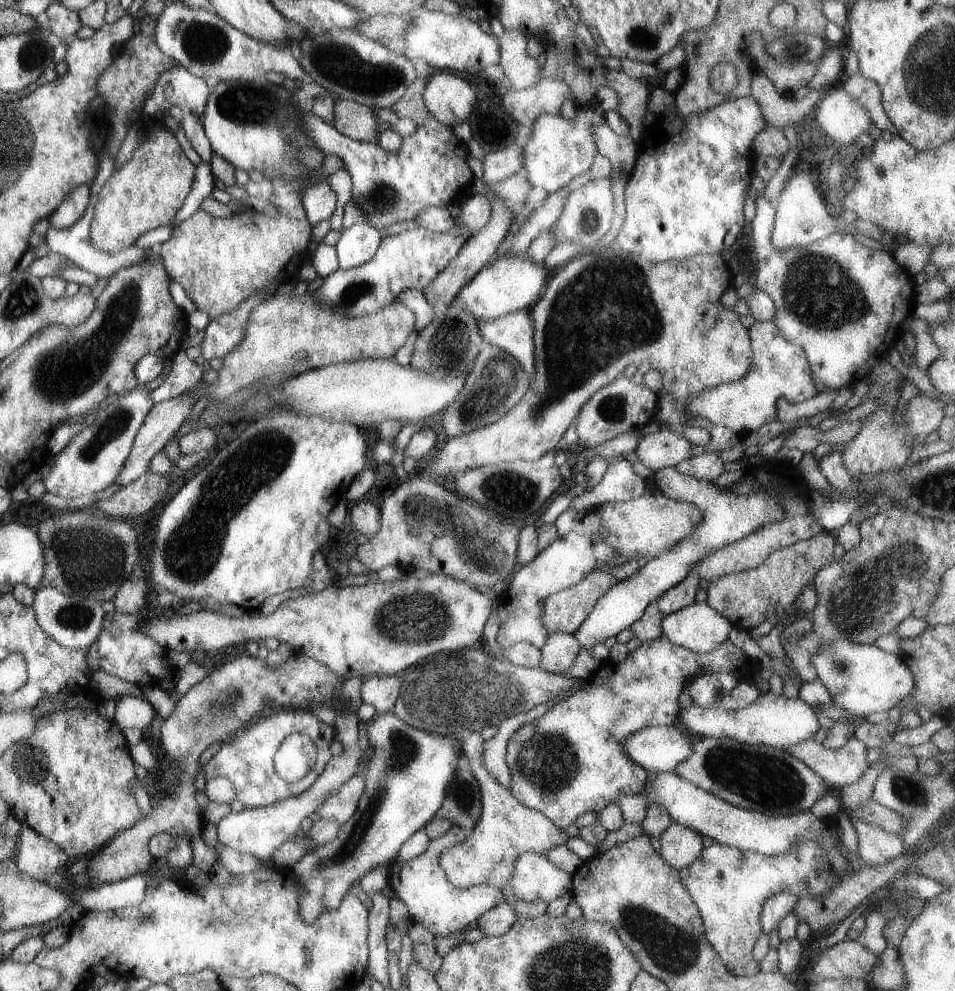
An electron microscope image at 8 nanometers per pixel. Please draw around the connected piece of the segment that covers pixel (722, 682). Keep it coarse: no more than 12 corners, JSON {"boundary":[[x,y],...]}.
{"boundary":[[706,673],[687,690],[693,704],[718,707],[738,684],[728,673]]}

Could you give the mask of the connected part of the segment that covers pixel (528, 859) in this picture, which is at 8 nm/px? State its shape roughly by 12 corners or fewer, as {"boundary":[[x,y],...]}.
{"boundary":[[540,853],[517,856],[510,881],[517,900],[552,902],[573,875]]}

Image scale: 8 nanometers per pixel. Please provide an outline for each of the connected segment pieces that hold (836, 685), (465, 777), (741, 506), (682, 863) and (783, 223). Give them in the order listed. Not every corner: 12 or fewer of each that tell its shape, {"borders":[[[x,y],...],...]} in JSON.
{"borders":[[[823,640],[812,659],[832,704],[851,718],[911,694],[904,658]],[[459,763],[435,817],[472,830],[481,815],[478,781]],[[655,471],[664,496],[703,520],[597,600],[572,634],[581,648],[616,637],[698,560],[783,517],[779,497],[738,495]],[[671,821],[661,859],[680,872],[702,854],[704,836]],[[804,172],[774,200],[777,251],[842,228]]]}

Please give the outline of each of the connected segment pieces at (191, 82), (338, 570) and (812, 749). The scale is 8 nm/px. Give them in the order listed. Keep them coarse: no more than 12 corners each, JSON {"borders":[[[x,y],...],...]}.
{"borders":[[[182,66],[160,75],[141,112],[156,122],[174,104],[202,121],[212,87]],[[330,526],[320,553],[339,589],[366,585],[373,572],[356,558],[370,538]],[[854,736],[832,750],[810,737],[784,750],[832,789],[868,770]]]}

